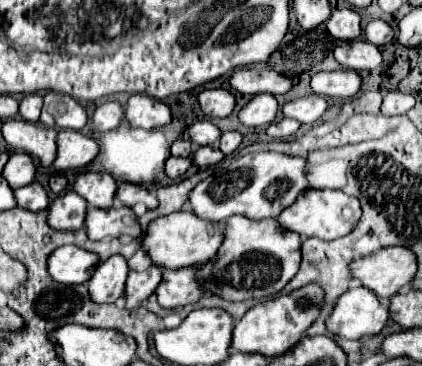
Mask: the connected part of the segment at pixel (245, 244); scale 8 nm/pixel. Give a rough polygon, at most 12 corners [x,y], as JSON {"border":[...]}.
{"border":[[227,219],[197,267],[225,301],[269,299],[297,273],[301,237],[275,219]]}

